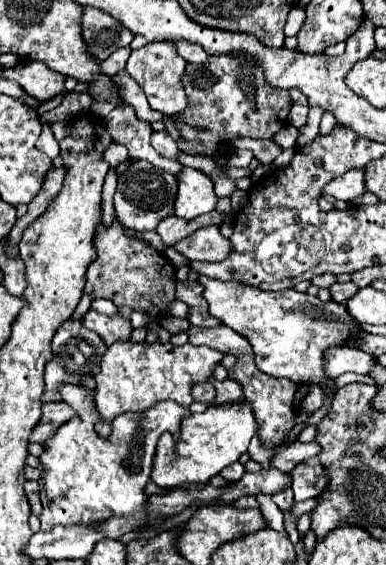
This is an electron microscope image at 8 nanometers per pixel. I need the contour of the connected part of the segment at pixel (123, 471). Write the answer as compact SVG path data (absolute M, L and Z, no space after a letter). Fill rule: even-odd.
M66 385L60 389L62 401L76 409L76 419L62 425L60 431L56 431L54 437L44 441L44 451L38 457L40 459L40 495L42 495L42 531L50 531L56 525L76 525L76 523L100 523L106 521L112 515L132 515L134 509L140 509L146 505L146 493L144 487L150 481L152 473L152 461L156 453L156 443L162 433L172 433L174 437L180 435L180 421L184 415L190 415L188 409L176 405L174 401L160 401L160 405L152 405L152 409L146 409L144 413L122 413L112 421L112 433L104 439L94 429L96 417L94 407L95 392L82 385Z

